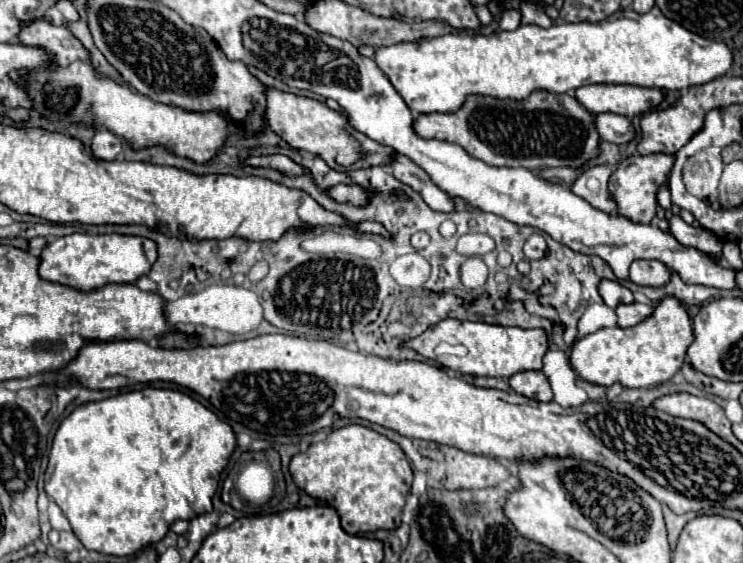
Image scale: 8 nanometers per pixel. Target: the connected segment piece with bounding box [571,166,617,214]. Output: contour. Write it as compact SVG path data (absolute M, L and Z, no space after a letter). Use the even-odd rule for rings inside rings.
M591 166L571 184L571 192L585 198L591 206L611 214L617 210L617 204L613 202L607 190L609 174L611 174L609 166Z

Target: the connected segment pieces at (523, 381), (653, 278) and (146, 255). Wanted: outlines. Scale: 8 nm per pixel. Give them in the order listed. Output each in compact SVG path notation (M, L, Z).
M527 370L527 372L519 372L519 374L511 376L509 386L517 394L539 400L539 402L553 400L553 390L551 390L545 374L539 372L539 370Z
M635 260L629 268L629 278L639 286L663 286L669 276L671 270L659 260Z
M69 234L63 238L51 240L43 254L39 276L49 282L57 282L63 286L71 286L81 292L91 292L105 284L113 282L129 282L135 284L139 276L147 274L157 260L157 244L149 238L141 236L125 236L125 234Z

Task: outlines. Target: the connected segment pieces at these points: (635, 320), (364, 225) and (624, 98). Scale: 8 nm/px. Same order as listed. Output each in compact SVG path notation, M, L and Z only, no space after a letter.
M639 302L621 304L621 306L615 308L617 326L621 326L621 328L635 326L635 324L639 324L641 320L645 320L651 312L653 312L653 306L647 306L647 304L639 304Z
M361 222L361 224L357 224L357 230L359 230L359 232L369 232L369 234L389 236L389 232L387 232L381 224L377 224L377 222Z
M591 84L573 92L573 98L581 102L589 112L613 112L627 118L635 118L663 100L657 88L625 86L625 84Z

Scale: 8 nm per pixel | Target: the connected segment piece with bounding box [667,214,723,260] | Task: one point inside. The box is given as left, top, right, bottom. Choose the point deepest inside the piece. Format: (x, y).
(699, 238)

